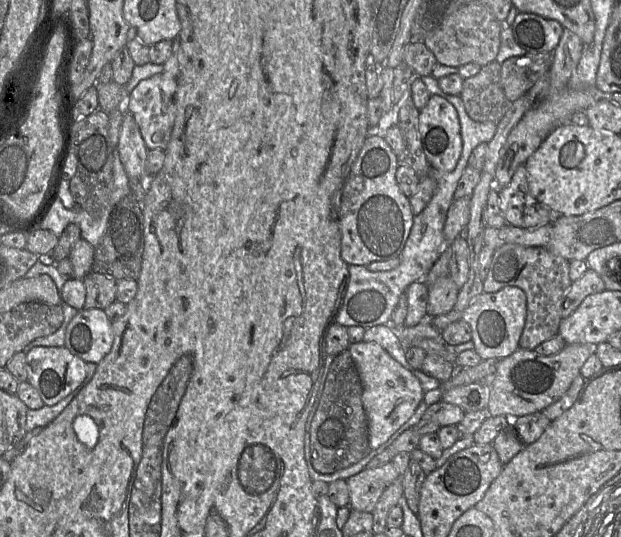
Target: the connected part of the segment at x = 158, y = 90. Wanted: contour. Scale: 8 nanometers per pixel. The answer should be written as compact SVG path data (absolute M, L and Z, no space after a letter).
M160 73L140 81L124 103L124 112L130 113L137 123L148 149L165 151L175 120L175 93L177 78Z

